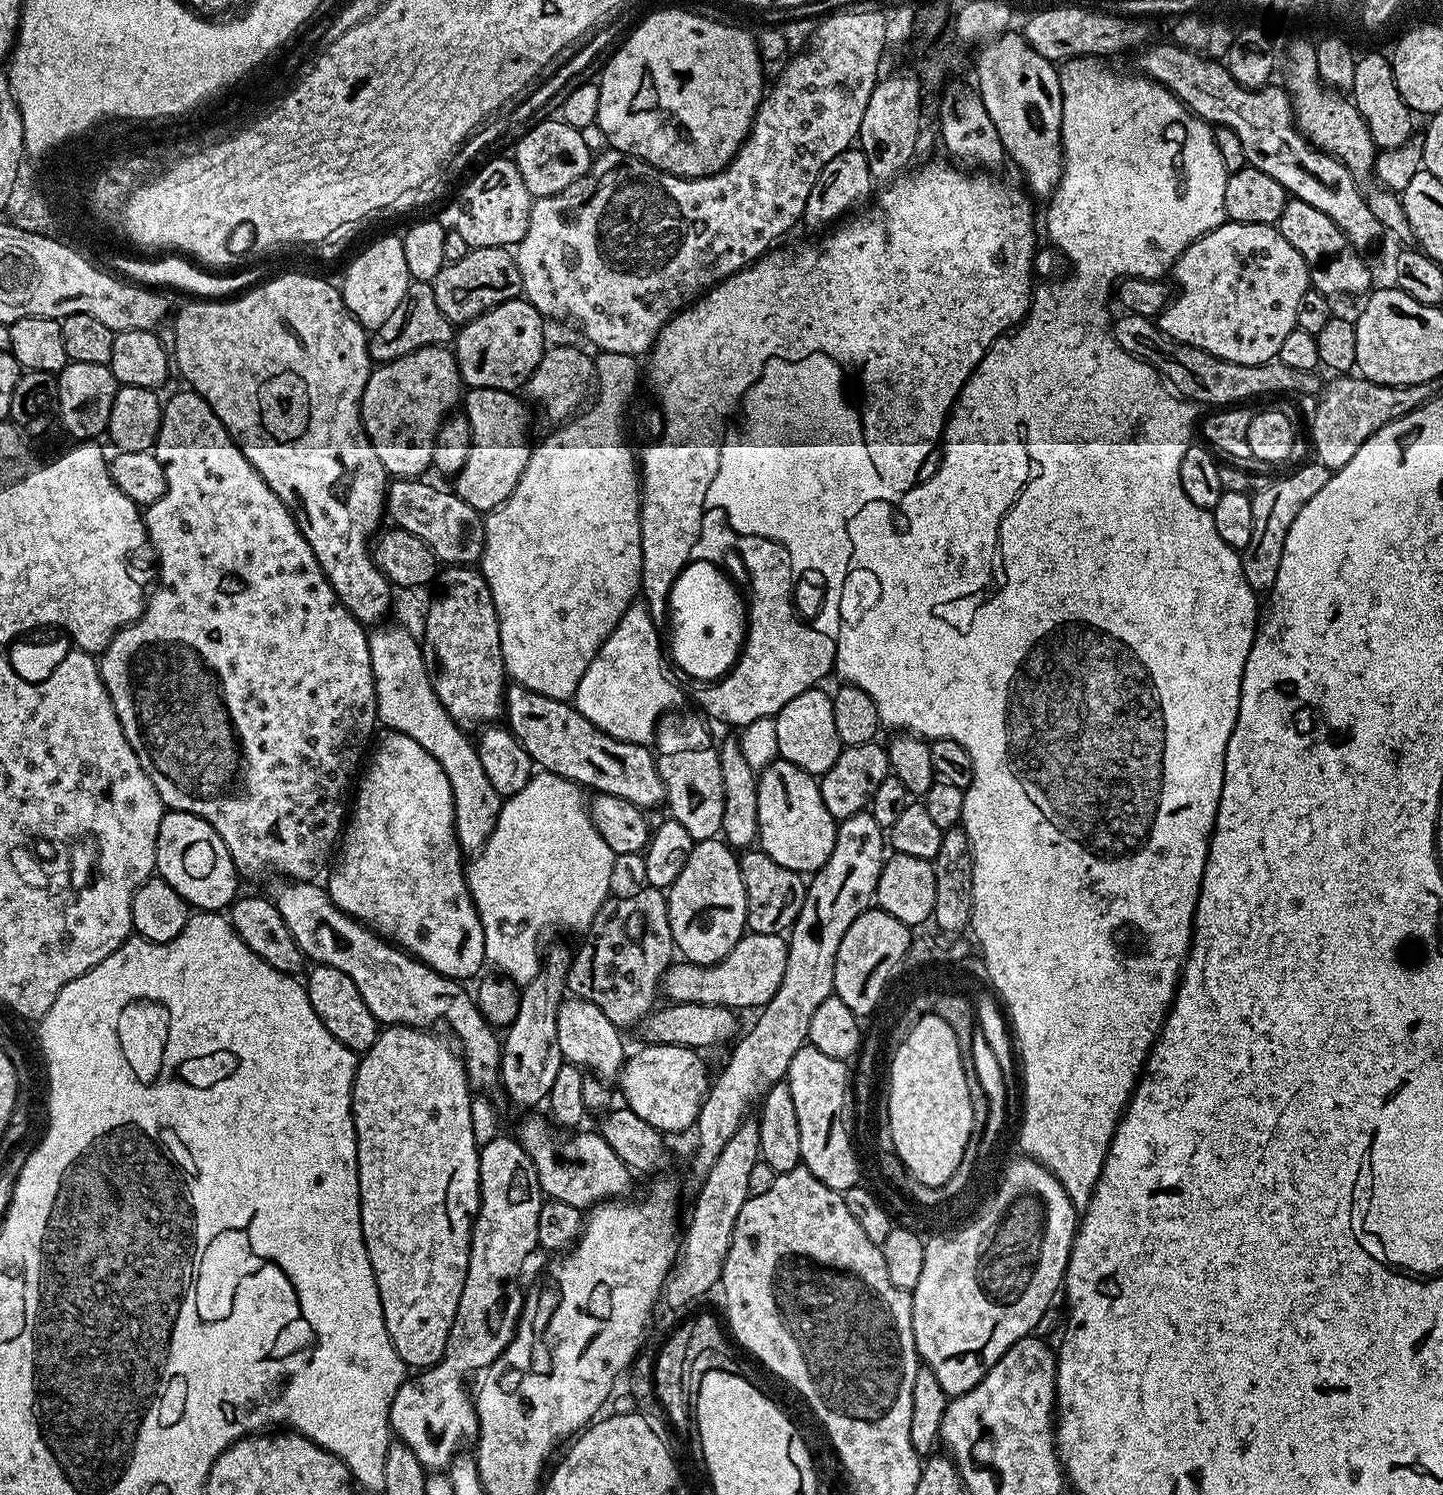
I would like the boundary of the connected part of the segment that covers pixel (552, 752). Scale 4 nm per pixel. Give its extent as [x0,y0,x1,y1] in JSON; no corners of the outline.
[504,682,665,810]

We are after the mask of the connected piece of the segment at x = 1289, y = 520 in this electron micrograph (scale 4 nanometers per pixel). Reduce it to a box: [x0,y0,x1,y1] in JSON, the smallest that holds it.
[1240,462,1330,593]

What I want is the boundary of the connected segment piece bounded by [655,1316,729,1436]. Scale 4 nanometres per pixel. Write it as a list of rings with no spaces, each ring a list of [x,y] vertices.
[[[696,1316],[693,1320],[688,1320],[662,1347],[657,1351],[655,1364],[655,1386],[656,1397],[660,1400],[663,1408],[663,1415],[669,1420],[682,1435],[693,1435],[696,1427],[696,1403],[698,1402],[698,1390],[705,1372],[715,1369],[720,1360],[720,1355],[727,1350],[729,1341],[724,1341],[725,1333],[722,1331],[722,1324],[712,1316]]]

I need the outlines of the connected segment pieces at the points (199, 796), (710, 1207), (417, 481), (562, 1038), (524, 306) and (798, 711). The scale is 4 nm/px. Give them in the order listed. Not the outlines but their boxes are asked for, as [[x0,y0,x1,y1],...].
[[99,391,378,882],[663,1118,761,1308],[386,478,484,566],[556,998,626,1082],[454,300,546,390],[774,687,842,778]]

